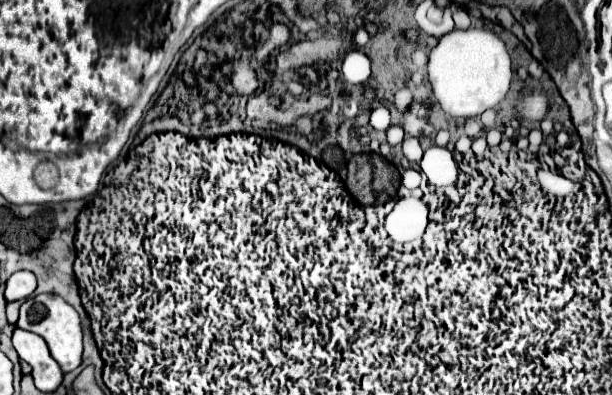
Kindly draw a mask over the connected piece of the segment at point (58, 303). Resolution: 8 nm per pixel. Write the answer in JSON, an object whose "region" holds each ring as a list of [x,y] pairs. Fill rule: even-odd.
{"region":[[[53,293],[27,297],[21,305],[21,315],[19,315],[17,327],[41,335],[47,341],[49,351],[51,351],[53,359],[59,363],[59,367],[63,369],[63,373],[69,373],[81,365],[81,353],[83,353],[81,319],[79,319],[77,311],[63,297],[53,295]]]}

